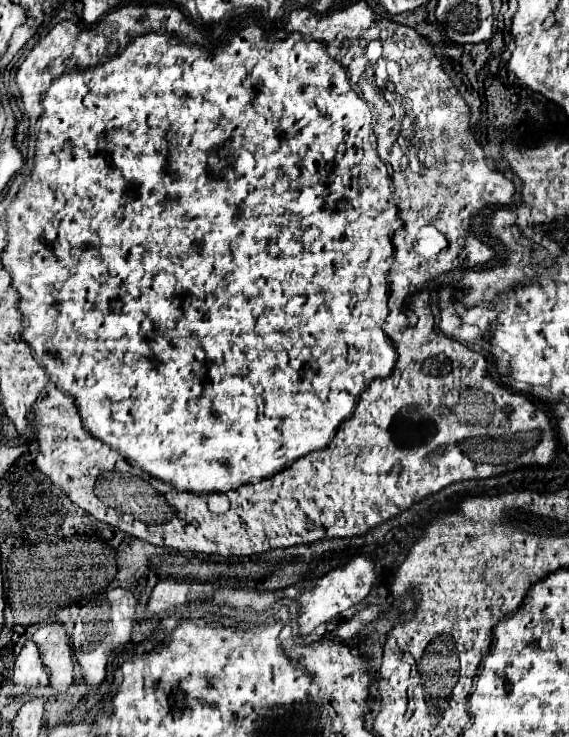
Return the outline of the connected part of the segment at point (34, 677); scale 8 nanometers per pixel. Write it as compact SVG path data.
M28 641L26 647L16 657L12 683L14 683L14 689L12 689L10 697L30 695L30 691L34 687L48 685L48 675L44 671L44 665L42 665L42 659L40 659L40 651L34 645L34 641Z

